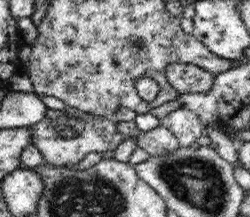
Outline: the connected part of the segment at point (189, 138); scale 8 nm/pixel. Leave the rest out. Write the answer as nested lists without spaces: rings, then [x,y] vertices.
[[[183,106],[170,112],[159,120],[158,126],[162,126],[179,140],[179,146],[188,148],[205,134],[205,125],[200,117]]]

